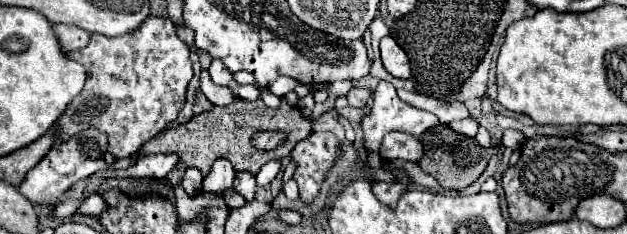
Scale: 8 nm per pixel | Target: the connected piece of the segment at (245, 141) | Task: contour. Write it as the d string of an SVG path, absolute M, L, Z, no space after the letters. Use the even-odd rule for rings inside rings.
M237 98L229 106L223 106L223 108L215 106L211 112L193 116L187 124L181 124L169 132L165 132L165 134L159 134L157 138L143 144L141 150L145 154L177 152L181 156L177 166L183 166L183 168L195 166L201 170L203 176L209 172L211 164L217 158L227 158L235 170L247 170L251 174L257 174L259 168L263 164L267 164L269 160L285 158L287 154L291 154L293 146L297 142L305 140L309 134L311 134L311 122L303 120L299 110L289 106L285 102L285 98L281 100L281 108L277 108L277 110L267 108L261 100L249 102L249 100ZM265 130L281 130L281 134L285 134L283 146L277 146L275 150L253 150L253 134L261 134Z

